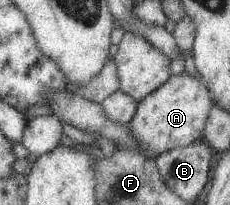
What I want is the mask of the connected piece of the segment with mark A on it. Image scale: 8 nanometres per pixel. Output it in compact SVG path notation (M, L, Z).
M182 72L170 76L165 83L138 101L134 116L127 124L134 140L157 155L202 140L202 131L212 105L212 97L205 83Z

